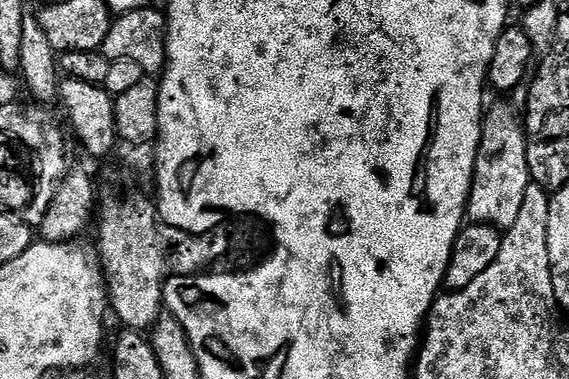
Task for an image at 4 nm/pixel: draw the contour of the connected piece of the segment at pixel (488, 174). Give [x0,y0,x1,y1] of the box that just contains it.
[467,104,532,230]

